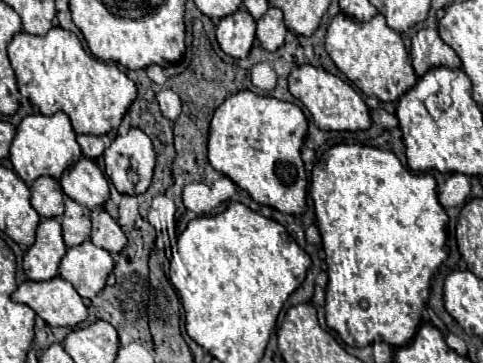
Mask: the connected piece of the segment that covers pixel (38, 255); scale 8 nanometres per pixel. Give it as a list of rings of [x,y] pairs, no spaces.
[[[43,219],[37,229],[37,241],[23,257],[23,271],[31,281],[49,281],[57,275],[59,261],[67,247],[57,219]]]

